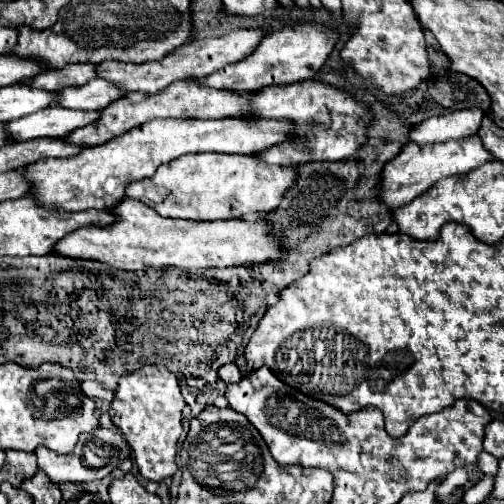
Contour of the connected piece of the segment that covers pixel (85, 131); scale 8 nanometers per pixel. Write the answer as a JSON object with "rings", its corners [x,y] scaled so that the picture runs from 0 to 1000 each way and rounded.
{"rings":[[[355,159],[327,179],[315,179],[308,187],[284,187],[284,183],[260,183],[252,194],[236,194],[236,202],[224,202],[212,210],[212,218],[196,218],[204,234],[196,242],[181,242],[181,250],[161,250],[157,258],[145,258],[145,266],[129,270],[129,282],[157,282],[157,290],[192,290],[204,286],[260,254],[272,254],[304,234],[379,234],[379,238],[431,238],[431,234],[458,234],[486,226],[494,218],[486,190],[462,190],[442,179],[407,175],[391,163]]]}

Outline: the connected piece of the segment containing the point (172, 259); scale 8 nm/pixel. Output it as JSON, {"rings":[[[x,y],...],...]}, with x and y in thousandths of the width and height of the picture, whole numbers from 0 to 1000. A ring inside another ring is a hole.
{"rings":[[[244,393],[236,409],[220,413],[228,425],[228,448],[161,448],[125,472],[125,480],[109,484],[105,504],[141,508],[141,512],[173,512],[196,516],[220,532],[236,536],[276,536],[284,528],[355,528],[355,532],[450,532],[450,528],[486,528],[514,524],[530,516],[554,516],[554,480],[534,464],[530,448],[522,448],[518,433],[506,440],[482,437],[442,437],[442,440],[379,440],[359,433],[323,433],[292,405],[268,393]]]}

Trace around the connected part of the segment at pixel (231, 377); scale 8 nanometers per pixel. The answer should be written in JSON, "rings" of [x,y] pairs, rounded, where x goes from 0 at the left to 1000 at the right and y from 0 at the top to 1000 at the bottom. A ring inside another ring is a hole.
{"rings":[[[446,722],[435,730],[435,750],[446,758],[446,762],[466,762],[478,754],[478,738],[470,730],[470,722]]]}

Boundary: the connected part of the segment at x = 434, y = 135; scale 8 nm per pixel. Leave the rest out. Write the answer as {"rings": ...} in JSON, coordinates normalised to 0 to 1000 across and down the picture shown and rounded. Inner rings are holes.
{"rings":[[[927,214],[883,230],[851,234],[812,258],[812,282],[823,286],[867,286],[887,278],[915,278],[938,270],[950,258],[958,222],[950,214]]]}

